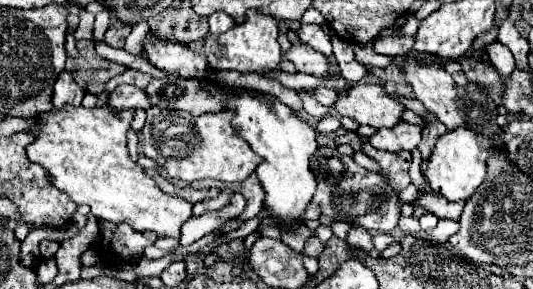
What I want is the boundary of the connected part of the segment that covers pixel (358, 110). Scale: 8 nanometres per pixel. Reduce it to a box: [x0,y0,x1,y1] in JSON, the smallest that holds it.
[333,82,405,128]

